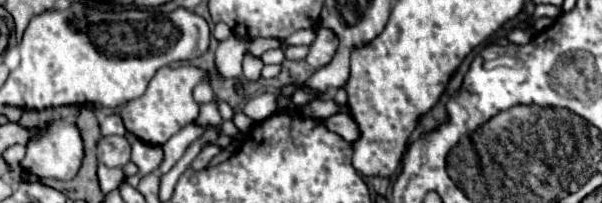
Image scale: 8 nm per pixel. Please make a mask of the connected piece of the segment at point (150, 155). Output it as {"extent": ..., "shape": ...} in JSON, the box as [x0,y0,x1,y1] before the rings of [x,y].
{"extent":[126,141,164,187],"shape":[[[136,141],[136,143],[132,145],[132,161],[134,161],[136,167],[138,167],[138,175],[128,177],[126,183],[130,183],[130,185],[136,187],[138,181],[140,181],[144,175],[148,175],[148,173],[152,173],[152,171],[158,169],[158,165],[162,163],[162,157],[164,157],[164,155],[162,155],[162,147]]]}

